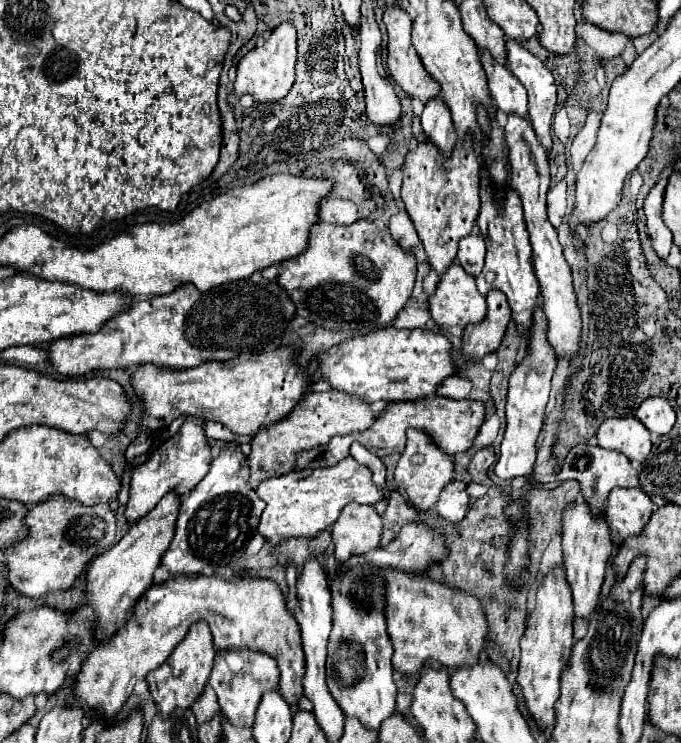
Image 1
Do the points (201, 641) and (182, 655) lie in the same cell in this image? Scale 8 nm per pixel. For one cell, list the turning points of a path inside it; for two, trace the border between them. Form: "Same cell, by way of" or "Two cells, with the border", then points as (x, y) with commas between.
Same cell, by way of (181, 653)

